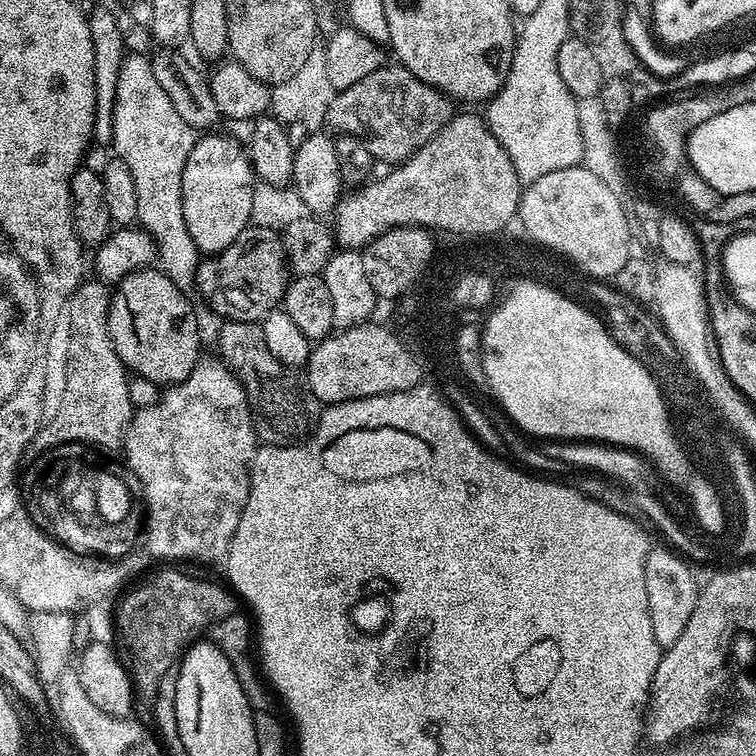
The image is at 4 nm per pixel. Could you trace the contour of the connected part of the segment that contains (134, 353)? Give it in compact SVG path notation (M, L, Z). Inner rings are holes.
M149 266L126 274L115 285L108 311L108 329L114 350L129 373L150 378L157 386L180 384L200 360L200 324L192 317L185 289L177 286L163 270Z

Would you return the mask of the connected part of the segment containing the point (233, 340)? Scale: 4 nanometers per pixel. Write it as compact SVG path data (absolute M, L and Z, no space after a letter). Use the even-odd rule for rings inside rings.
M224 320L221 325L218 356L232 369L244 388L257 441L261 445L273 444L284 448L307 440L322 411L322 405L314 398L307 379L297 369L278 362L278 358L266 350L266 338L262 338L259 323Z

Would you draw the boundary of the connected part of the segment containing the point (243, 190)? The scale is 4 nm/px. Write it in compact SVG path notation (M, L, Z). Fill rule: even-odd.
M204 134L197 139L196 145L190 150L190 158L186 158L186 166L182 170L182 218L186 218L186 230L190 230L190 238L194 238L194 246L202 254L215 254L226 250L226 246L230 246L230 242L234 242L234 238L238 238L238 234L242 234L242 230L249 227L252 218L252 193L258 184L256 172L252 169L252 159L249 158L245 145L239 144L232 136L212 135L216 134Z

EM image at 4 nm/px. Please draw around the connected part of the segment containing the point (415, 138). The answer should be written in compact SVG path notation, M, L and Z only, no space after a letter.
M392 62L374 70L360 82L355 82L354 86L338 93L336 99L328 106L326 120L333 128L333 130L331 129L333 133L363 138L372 157L377 161L385 160L388 166L395 166L409 160L441 129L441 126L451 120L454 114L452 107L454 107L453 101L444 93L428 83L422 82L416 75L410 74L410 70L406 70L403 64Z

